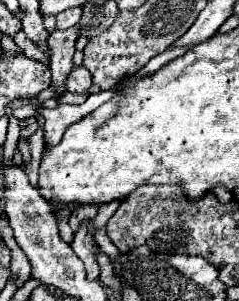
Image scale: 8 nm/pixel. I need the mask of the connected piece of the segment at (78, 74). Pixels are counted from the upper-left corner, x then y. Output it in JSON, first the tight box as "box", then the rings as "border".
{"box":[68,67,92,95],"border":[[[72,67],[72,73],[68,77],[68,91],[70,93],[82,93],[82,95],[86,95],[90,87],[92,87],[90,71],[84,69],[84,67]]]}

